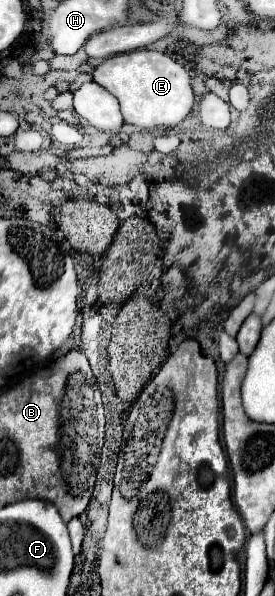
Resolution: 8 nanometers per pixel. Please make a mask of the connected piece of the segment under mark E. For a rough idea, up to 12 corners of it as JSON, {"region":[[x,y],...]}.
{"region":[[159,51],[109,57],[93,79],[125,123],[171,129],[195,105],[189,71]]}

